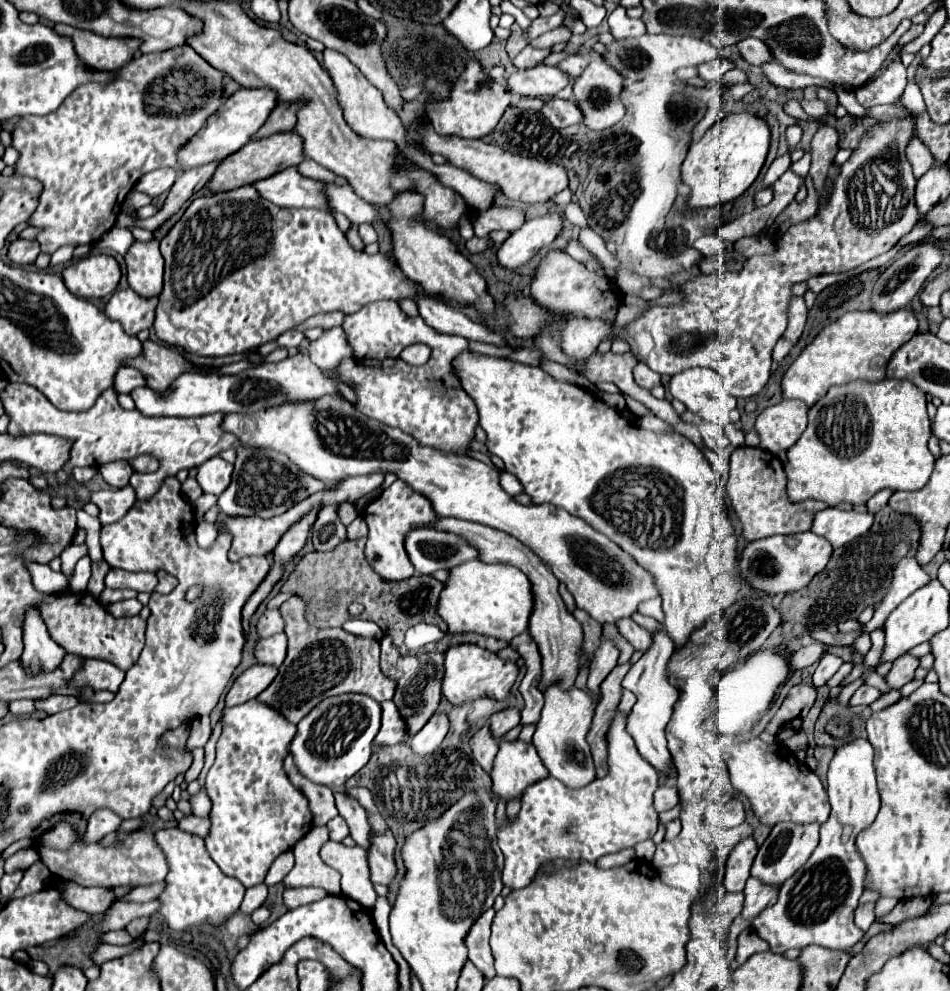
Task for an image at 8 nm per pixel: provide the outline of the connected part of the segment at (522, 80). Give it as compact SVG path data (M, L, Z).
M535 66L527 70L519 70L509 76L507 90L519 96L555 96L565 86L573 84L575 78L571 78L567 72L563 72L557 66Z

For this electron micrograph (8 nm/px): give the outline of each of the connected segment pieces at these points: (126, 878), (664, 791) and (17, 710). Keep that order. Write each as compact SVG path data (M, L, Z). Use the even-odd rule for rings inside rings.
M119 832L121 844L115 848L101 848L95 844L83 844L83 836L75 842L75 846L69 852L57 852L51 848L39 848L41 860L47 864L47 868L59 876L69 878L81 886L105 886L105 888L117 888L117 886L147 886L156 882L163 882L169 870L161 848L155 844L151 834L145 832Z
M661 786L655 792L655 810L657 812L665 812L671 810L679 804L679 796L677 796L677 788L675 786Z
M18 699L9 704L9 710L14 714L31 714L36 709L33 700Z

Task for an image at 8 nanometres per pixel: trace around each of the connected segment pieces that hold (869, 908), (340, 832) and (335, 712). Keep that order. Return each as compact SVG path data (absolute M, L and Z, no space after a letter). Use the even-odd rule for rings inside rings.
M873 902L871 904L865 904L865 906L859 906L857 912L855 912L855 924L859 928L869 928L871 924L875 922L875 912L873 912Z
M335 816L333 820L329 820L327 828L329 828L331 840L339 840L341 842L345 836L349 836L349 826L347 826L347 822L341 816Z
M341 694L325 698L313 712L309 712L299 724L291 742L291 756L299 772L315 784L329 788L341 788L351 776L355 776L373 754L373 740L379 732L381 708L363 694Z

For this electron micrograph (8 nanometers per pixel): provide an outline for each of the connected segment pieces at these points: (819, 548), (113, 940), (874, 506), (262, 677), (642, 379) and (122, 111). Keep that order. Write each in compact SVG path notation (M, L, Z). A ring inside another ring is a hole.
M813 532L761 538L761 540L749 542L743 548L743 552L737 560L739 562L739 576L753 590L765 592L769 596L797 592L797 590L805 588L813 580L813 576L825 568L831 552L833 552L831 544Z
M116 930L103 934L100 940L104 944L127 945L133 941L133 938L125 930Z
M881 490L881 492L877 492L873 498L869 498L869 502L867 502L869 512L875 514L875 512L879 512L883 506L887 506L887 500L889 500L891 494L893 494L891 490Z
M265 664L251 666L231 684L231 688L225 696L225 704L237 706L237 704L243 704L247 700L257 698L259 692L263 692L273 682L275 676L277 676L275 666L265 666Z
M641 362L635 366L633 374L635 374L635 382L637 382L641 388L651 390L651 388L655 388L655 386L661 386L661 376L657 376L653 370L649 370L649 368L647 368L645 364L641 364Z
M183 46L131 60L117 70L117 80L109 86L83 84L49 116L21 118L13 130L13 148L19 150L15 174L35 178L43 184L39 206L29 220L29 226L39 230L37 242L41 252L53 254L61 246L81 246L101 240L103 230L113 228L121 202L143 174L159 166L177 170L175 152L195 136L205 120L221 106L221 78L223 74L207 64L191 46Z

